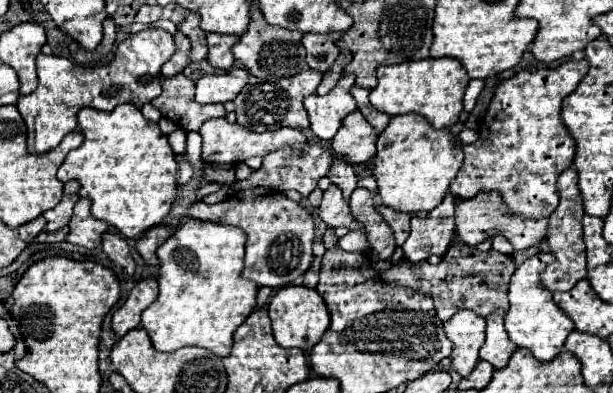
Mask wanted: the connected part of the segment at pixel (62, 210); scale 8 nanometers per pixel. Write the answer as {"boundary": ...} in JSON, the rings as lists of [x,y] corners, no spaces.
{"boundary":[[[64,194],[64,196],[62,196],[62,202],[60,202],[54,210],[48,210],[46,214],[42,214],[42,216],[48,220],[48,226],[46,226],[48,232],[56,232],[56,230],[60,230],[62,226],[66,226],[66,224],[70,222],[72,208],[74,208],[74,204],[78,202],[78,198],[80,198],[78,194],[74,194],[74,196]]]}

